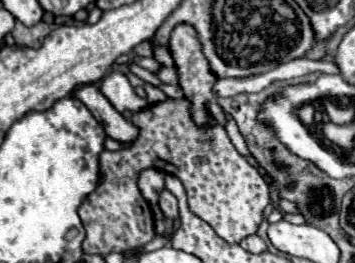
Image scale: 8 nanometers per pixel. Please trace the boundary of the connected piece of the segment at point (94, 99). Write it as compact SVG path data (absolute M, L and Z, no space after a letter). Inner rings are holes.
M85 84L75 90L75 96L91 110L109 138L121 144L133 144L139 130L111 106L111 102L99 92L99 88L95 88L93 84Z

